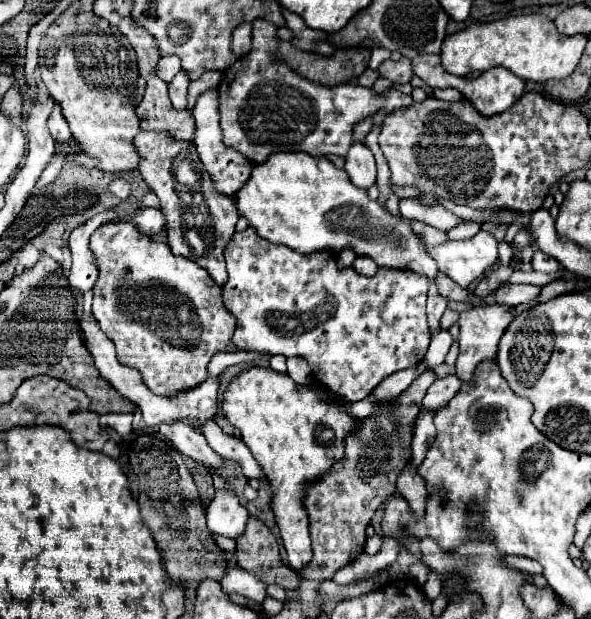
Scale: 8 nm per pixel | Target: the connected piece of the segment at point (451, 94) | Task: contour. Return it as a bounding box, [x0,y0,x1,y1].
[434,89,464,101]

